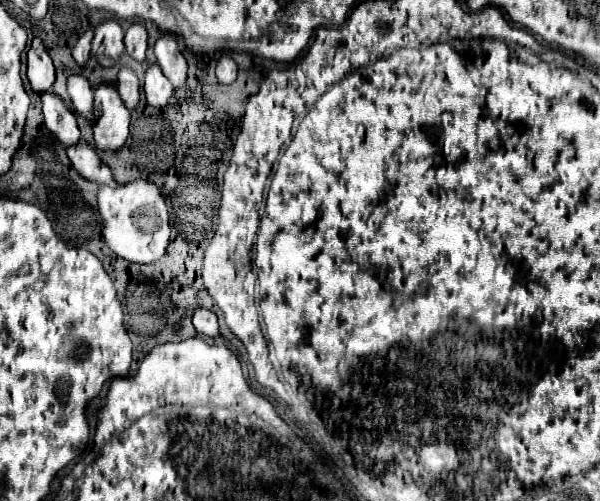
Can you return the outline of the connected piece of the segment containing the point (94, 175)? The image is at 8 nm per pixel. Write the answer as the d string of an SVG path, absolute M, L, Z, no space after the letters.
M79 140L77 144L67 146L67 156L73 162L73 168L87 180L93 180L101 186L117 186L117 182L113 180L111 170L101 162L97 150L93 146L89 146L87 142Z

